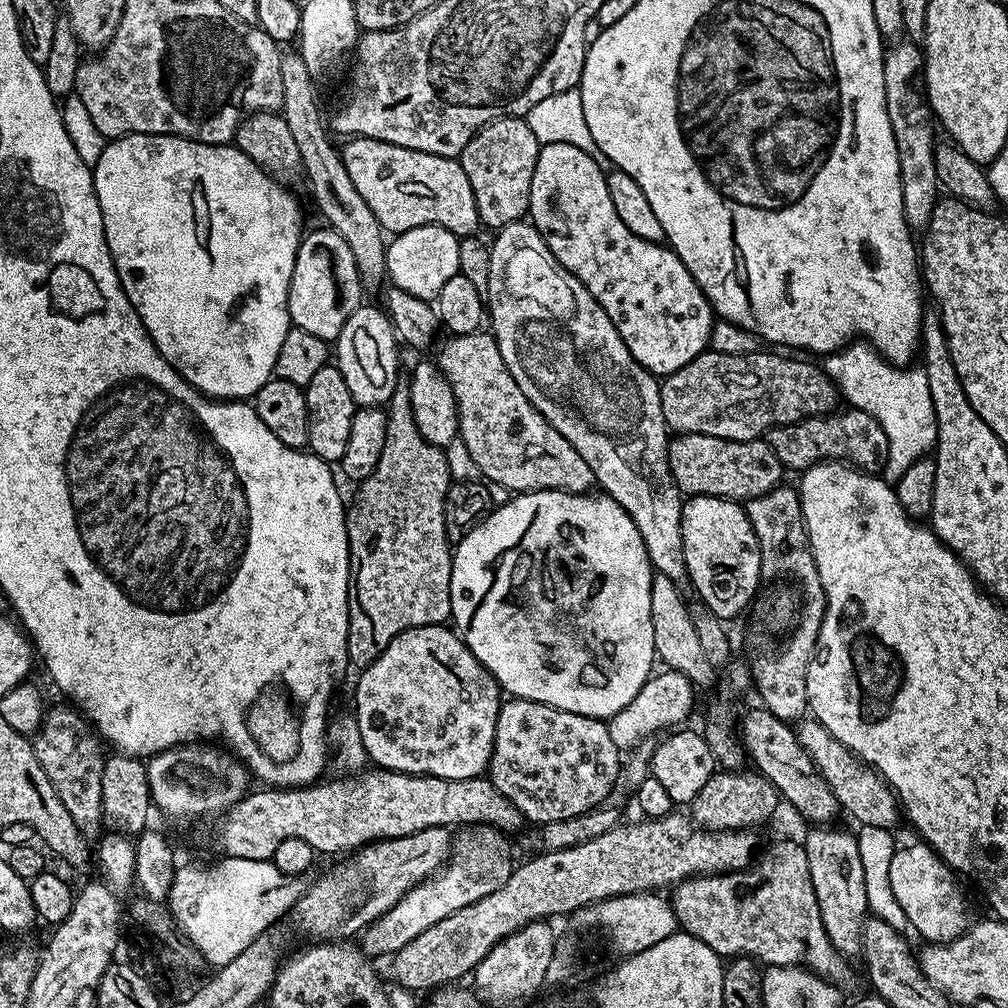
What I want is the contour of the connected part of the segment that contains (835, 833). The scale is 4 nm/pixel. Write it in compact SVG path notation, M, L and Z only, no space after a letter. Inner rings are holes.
M809 827L809 832L802 837L802 843L806 850L806 862L810 862L810 882L814 882L822 926L826 926L830 942L843 956L855 958L861 955L864 947L864 922L870 916L865 871L862 870L856 836L836 827Z

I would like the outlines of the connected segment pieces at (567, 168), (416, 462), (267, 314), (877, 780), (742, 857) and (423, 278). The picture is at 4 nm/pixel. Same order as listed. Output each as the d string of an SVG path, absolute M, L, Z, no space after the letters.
M569 144L543 145L538 154L538 162L534 166L534 178L530 178L530 202L528 203L527 215L530 217L532 225L540 231L542 238L550 246L556 261L567 272L578 277L582 282L582 286L586 286L586 290L590 290L590 294L600 303L602 310L606 310L610 322L614 322L618 334L622 334L630 354L634 354L634 358L639 364L648 369L653 376L663 378L682 370L682 366L686 366L686 362L698 358L709 347L708 339L712 333L714 313L711 304L704 296L704 291L700 289L698 282L690 274L690 270L686 270L684 263L676 257L671 248L651 244L642 238L638 238L638 234L630 234L630 230L626 230L622 218L618 218L618 210L614 210L614 202L610 202L610 190L608 189L608 178L605 169L599 168L594 162L594 158L590 158L590 154L578 150L578 146L570 146Z
M398 386L386 405L388 425L386 446L382 458L370 478L359 481L352 500L347 501L344 517L348 535L348 571L354 604L372 627L377 645L383 646L391 637L408 628L421 628L427 624L443 625L451 617L450 574L452 573L453 545L444 525L444 503L453 483L448 469L447 451L422 438L414 422L408 388Z
M130 134L109 139L102 150L102 158L98 158L98 162L92 168L92 181L98 206L102 210L106 246L112 255L120 285L126 298L130 298L138 318L146 326L162 358L166 358L166 362L174 366L174 370L191 388L203 392L206 396L218 400L242 401L255 397L256 392L262 390L264 383L273 379L278 362L278 350L282 350L282 342L290 327L290 278L294 274L296 251L305 231L304 216L300 213L299 202L284 189L287 187L279 179L269 176L241 148L232 144L203 144L181 136Z
M814 718L801 719L795 733L800 745L806 750L806 754L810 754L814 766L830 786L841 809L845 813L848 811L857 820L857 825L895 829L895 824L902 820L900 801L897 800L892 787L880 777L875 768L859 760L849 748L842 746L842 742L838 742L838 738L830 735Z
M674 810L669 816L659 818L640 818L637 824L621 822L615 828L598 834L590 842L570 846L557 852L540 852L533 860L524 865L513 867L509 880L494 894L486 894L478 902L463 906L450 918L442 918L428 930L418 934L412 942L406 943L391 957L393 981L397 985L411 990L428 988L436 990L451 985L459 976L475 973L478 962L490 954L498 942L514 934L522 926L535 920L548 920L552 916L573 914L589 904L609 899L611 896L634 894L635 892L655 893L657 890L671 890L684 880L694 876L721 876L723 872L742 872L757 859L760 840L755 831L743 828L737 832L711 832L699 827L691 815Z
M437 224L418 226L391 237L387 245L388 280L406 294L414 294L420 300L435 301L442 286L459 273L460 240L450 230Z

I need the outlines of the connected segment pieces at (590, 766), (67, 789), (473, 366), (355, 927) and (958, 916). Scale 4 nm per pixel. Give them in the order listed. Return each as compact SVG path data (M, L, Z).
M508 698L500 705L494 730L496 749L488 764L487 775L492 784L518 806L525 821L533 825L549 824L552 820L565 820L586 814L591 808L599 808L609 799L622 771L622 752L614 746L607 723L582 714L570 714L554 706L546 706L533 700Z
M49 707L43 713L42 723L31 746L36 751L38 762L42 762L58 798L62 798L66 810L70 810L70 818L74 818L78 830L89 838L96 838L101 835L100 826L105 823L102 798L105 745L87 719L75 707L67 707Z
M464 330L452 334L444 345L441 343L440 373L452 387L458 410L459 440L470 450L481 477L487 482L506 486L509 493L562 490L563 492L593 491L596 479L586 466L586 458L538 414L538 410L522 394L514 374L506 370L498 342L491 331Z
M427 828L409 836L399 836L393 840L377 840L357 849L341 864L336 864L321 880L312 880L302 898L290 909L292 928L309 936L312 942L344 942L352 935L363 933L368 925L389 910L416 884L435 875L448 862L452 851L453 833L448 828Z
M915 843L908 844L905 848L897 847L889 868L891 889L902 910L906 912L911 931L916 931L921 936L921 941L948 944L968 931L968 904L956 885L957 873L949 868L947 862L930 845Z

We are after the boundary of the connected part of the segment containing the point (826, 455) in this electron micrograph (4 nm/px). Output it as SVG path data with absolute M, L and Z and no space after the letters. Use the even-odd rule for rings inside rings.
M849 407L847 411L811 416L793 424L771 428L762 439L768 443L770 450L774 450L774 454L778 454L778 462L785 469L792 471L793 468L796 474L825 462L847 462L862 472L879 473L888 460L888 443L882 426L878 426L878 422L860 408Z

